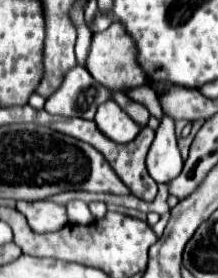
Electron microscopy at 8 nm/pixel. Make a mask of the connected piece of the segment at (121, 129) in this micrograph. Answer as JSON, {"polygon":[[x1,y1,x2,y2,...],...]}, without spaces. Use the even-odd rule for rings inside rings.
{"polygon":[[107,100,101,104,101,108,97,108,95,114,95,122,99,126,99,130,109,136,113,142,117,144,127,144,129,140,133,140,137,136,137,132,141,130,139,124,135,124,119,106,115,100]]}

